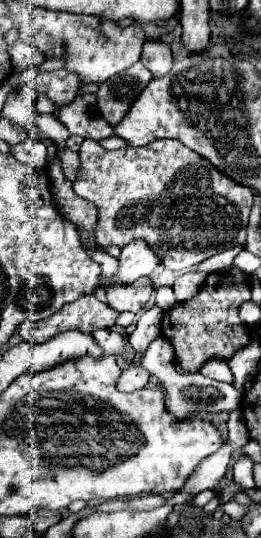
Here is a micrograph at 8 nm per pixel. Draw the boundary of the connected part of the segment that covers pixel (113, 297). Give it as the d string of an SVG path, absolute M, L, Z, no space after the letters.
M142 277L136 283L130 285L122 285L122 283L112 283L105 288L106 297L108 297L108 305L116 311L132 311L132 313L140 313L144 309L144 305L148 303L150 295L152 295L152 281L150 277Z

